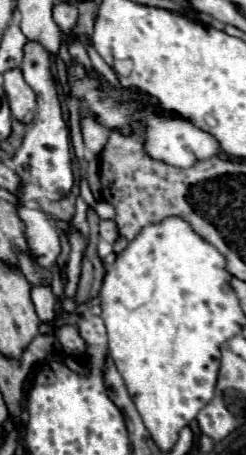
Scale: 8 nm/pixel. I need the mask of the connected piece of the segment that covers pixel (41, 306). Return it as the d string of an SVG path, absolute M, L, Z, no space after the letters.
M50 285L32 287L30 295L32 295L32 303L36 307L36 313L38 313L40 321L52 321L56 317L56 313L54 313L54 301L56 301L56 297L52 293L52 287Z

